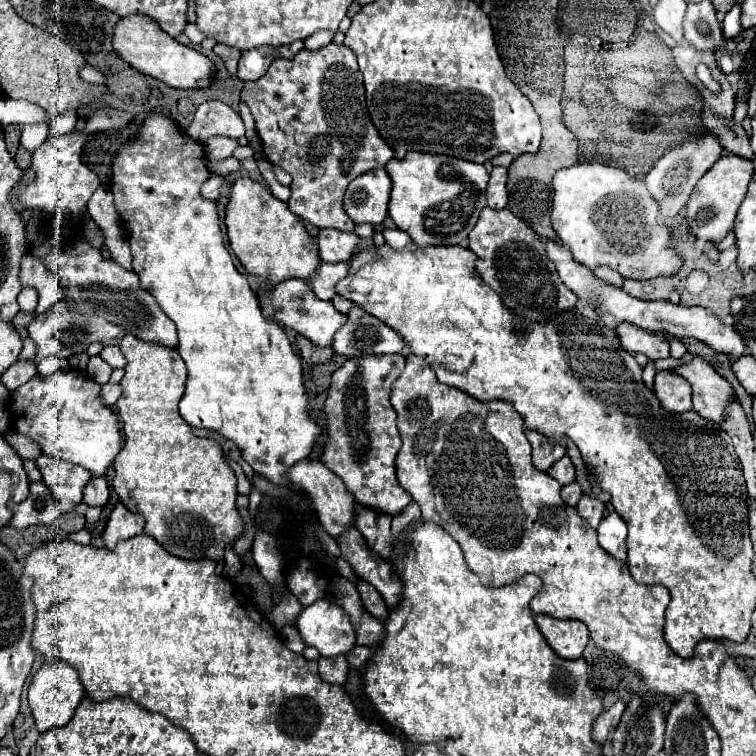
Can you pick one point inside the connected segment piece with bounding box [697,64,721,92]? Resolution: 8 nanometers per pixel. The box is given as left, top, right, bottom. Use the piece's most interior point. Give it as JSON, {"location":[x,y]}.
{"location":[703,72]}

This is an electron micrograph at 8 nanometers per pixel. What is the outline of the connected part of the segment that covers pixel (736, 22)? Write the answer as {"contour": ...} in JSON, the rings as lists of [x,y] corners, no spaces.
{"contour":[[[735,4],[723,18],[723,34],[727,38],[737,38],[739,34],[743,32],[743,26],[741,26],[741,8],[739,4]]]}

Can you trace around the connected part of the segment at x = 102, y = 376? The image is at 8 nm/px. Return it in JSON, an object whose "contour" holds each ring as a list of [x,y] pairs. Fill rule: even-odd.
{"contour":[[[91,356],[87,362],[87,370],[89,370],[89,378],[95,380],[97,384],[105,384],[113,372],[113,368],[99,356]]]}

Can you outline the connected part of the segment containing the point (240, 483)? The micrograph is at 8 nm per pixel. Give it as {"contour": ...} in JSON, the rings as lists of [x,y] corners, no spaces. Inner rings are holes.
{"contour":[[[229,460],[229,466],[233,468],[233,472],[235,472],[235,476],[237,476],[237,492],[249,496],[249,492],[251,492],[251,482],[249,482],[249,478],[245,476],[243,468],[241,468],[237,462],[233,462],[233,460]]]}

